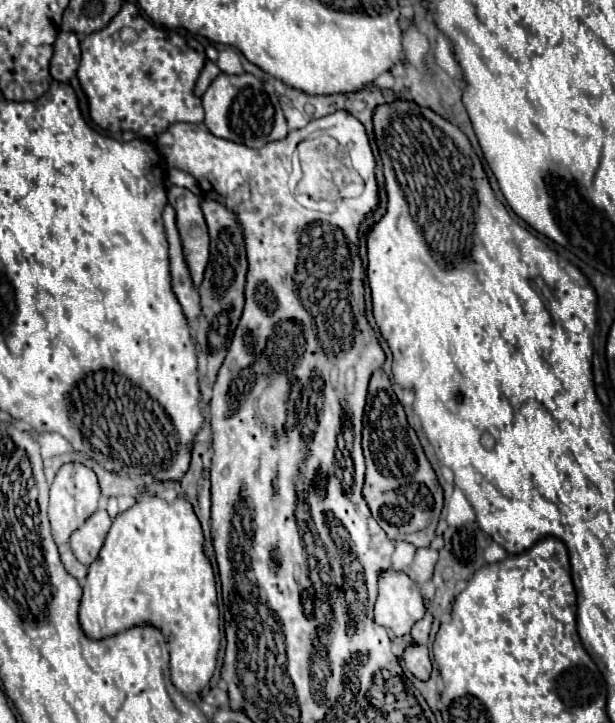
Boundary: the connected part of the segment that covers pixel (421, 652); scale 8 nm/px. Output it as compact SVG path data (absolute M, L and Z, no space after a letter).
M408 644L404 650L404 664L406 668L420 680L426 680L430 676L432 664L428 658L428 648L424 644Z

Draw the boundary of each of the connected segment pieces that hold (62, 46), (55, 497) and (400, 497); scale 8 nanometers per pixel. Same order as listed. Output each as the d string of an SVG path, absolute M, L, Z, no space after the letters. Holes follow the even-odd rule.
M60 30L54 42L50 74L58 82L70 82L78 72L78 64L80 64L80 46L76 34Z
M70 462L64 464L52 486L50 486L50 506L48 506L48 518L50 518L50 526L52 526L52 536L56 540L58 546L66 544L70 534L80 528L88 516L92 516L98 510L98 502L100 502L100 486L96 480L94 470L90 470L88 466L80 464L80 462Z
M376 370L370 378L362 422L362 450L366 460L366 476L362 486L364 500L390 540L412 540L412 534L426 530L430 524L436 526L442 512L442 488L424 456L416 432L406 422L404 408L398 402L388 376L382 370ZM420 502L422 510L416 508ZM428 502L438 502L438 508L432 506L430 510Z

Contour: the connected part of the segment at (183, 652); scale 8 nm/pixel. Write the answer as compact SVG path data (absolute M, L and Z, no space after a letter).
M142 492L134 506L112 520L98 558L88 566L88 580L80 602L80 624L84 632L96 640L140 624L160 628L170 636L172 684L184 694L196 694L210 682L216 668L216 654L220 648L220 618L216 602L214 572L204 554L204 534L192 504L184 496L166 502L164 498Z

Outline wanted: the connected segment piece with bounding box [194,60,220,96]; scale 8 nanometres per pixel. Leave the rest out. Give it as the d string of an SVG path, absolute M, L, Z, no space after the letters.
M208 60L208 62L204 64L204 68L202 68L202 72L200 72L200 78L198 78L198 82L196 82L194 94L196 94L196 96L202 96L204 90L210 86L210 82L212 82L218 74L220 74L220 68L218 68L214 62Z

